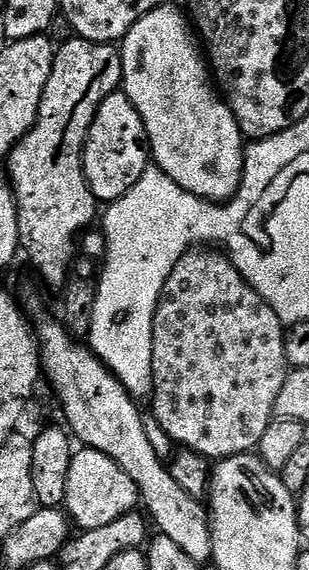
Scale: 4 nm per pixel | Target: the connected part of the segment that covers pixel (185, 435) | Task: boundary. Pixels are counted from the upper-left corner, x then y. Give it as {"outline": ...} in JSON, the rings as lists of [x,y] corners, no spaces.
{"outline":[[[194,248],[188,250],[175,264],[171,276],[167,276],[167,284],[163,284],[161,299],[153,317],[153,418],[161,425],[161,430],[178,447],[193,450],[210,460],[230,458],[236,454],[248,454],[256,451],[259,440],[263,440],[263,432],[267,432],[267,424],[271,424],[275,417],[273,409],[275,400],[279,396],[279,388],[283,388],[283,380],[287,373],[285,360],[285,331],[286,327],[275,316],[275,308],[247,284],[247,280],[235,268],[228,254],[217,248]]]}

